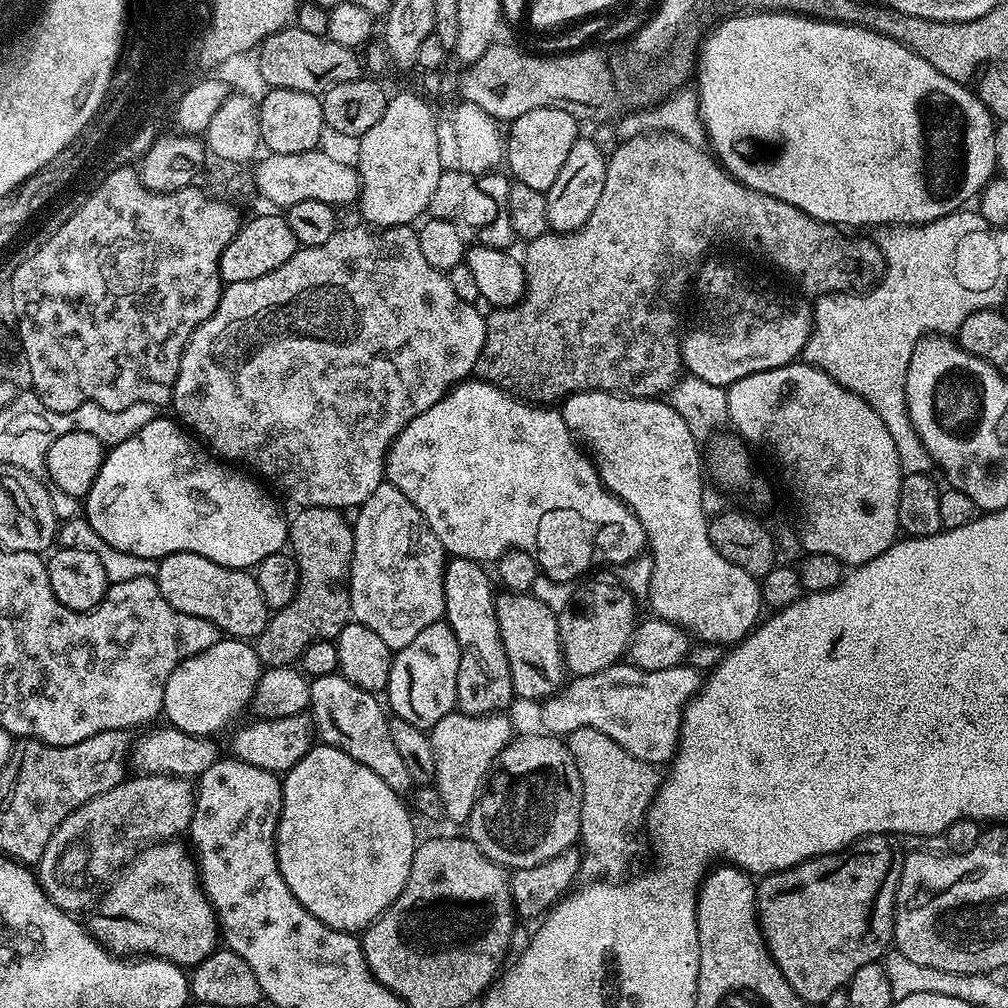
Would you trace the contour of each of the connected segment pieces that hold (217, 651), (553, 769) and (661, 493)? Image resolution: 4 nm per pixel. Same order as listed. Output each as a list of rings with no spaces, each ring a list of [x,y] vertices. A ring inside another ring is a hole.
[[[223,643],[210,646],[210,650],[202,650],[202,654],[194,654],[194,658],[184,660],[166,678],[164,687],[164,711],[168,716],[167,723],[173,728],[182,730],[191,736],[215,737],[215,732],[224,728],[224,672],[232,672],[236,664],[232,660],[224,660]]]
[[[539,734],[540,736],[520,736],[517,735],[507,747],[503,748],[496,763],[486,781],[486,787],[481,791],[480,796],[476,799],[474,810],[470,814],[470,818],[466,822],[467,839],[473,840],[478,846],[478,850],[482,850],[482,854],[486,854],[486,858],[490,858],[495,864],[503,866],[508,870],[525,868],[526,866],[538,866],[538,862],[546,862],[550,858],[554,858],[558,854],[562,854],[570,847],[573,847],[580,838],[580,811],[582,810],[582,782],[578,778],[578,766],[574,766],[574,758],[570,754],[567,743],[563,739],[557,738],[551,734]]]
[[[576,392],[564,397],[558,411],[596,465],[604,487],[642,522],[646,548],[652,551],[652,573],[646,593],[651,615],[678,625],[689,637],[696,639],[697,636],[708,644],[739,644],[761,619],[761,585],[757,577],[746,574],[746,570],[734,566],[734,562],[726,562],[710,542],[709,517],[704,511],[706,485],[700,481],[702,454],[696,446],[693,425],[663,399],[622,396],[615,392]]]

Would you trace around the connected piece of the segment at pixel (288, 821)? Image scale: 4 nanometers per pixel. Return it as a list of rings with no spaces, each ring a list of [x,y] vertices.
[[[323,742],[317,743],[289,772],[283,773],[282,783],[284,797],[282,798],[280,822],[276,826],[276,857],[286,886],[290,886],[294,898],[298,898],[298,902],[302,902],[302,906],[306,906],[306,910],[310,910],[314,918],[326,922],[331,928],[340,929],[341,932],[359,933],[368,925],[373,924],[396,901],[398,894],[402,894],[406,886],[406,878],[410,878],[410,866],[416,853],[418,835],[416,836],[416,828],[412,825],[413,813],[409,805],[407,803],[404,805],[400,801],[403,800],[401,793],[390,790],[390,786],[386,786],[386,782],[382,782],[382,778],[378,778],[374,770],[366,770],[366,766],[362,766],[362,762],[354,762],[350,754]]]

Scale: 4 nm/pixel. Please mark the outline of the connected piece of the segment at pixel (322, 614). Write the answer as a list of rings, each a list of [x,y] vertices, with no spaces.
[[[300,508],[297,516],[291,517],[288,526],[288,544],[290,554],[296,560],[300,571],[300,581],[296,587],[296,597],[286,606],[275,609],[269,615],[268,624],[260,635],[255,637],[256,656],[261,665],[269,668],[292,666],[299,661],[302,650],[310,642],[335,640],[336,635],[352,620],[352,603],[350,602],[350,566],[354,554],[354,534],[352,524],[339,508]]]

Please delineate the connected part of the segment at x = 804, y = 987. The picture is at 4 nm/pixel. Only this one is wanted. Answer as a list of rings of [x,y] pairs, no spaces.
[[[895,835],[865,836],[848,848],[842,849],[841,852],[815,856],[793,868],[787,868],[781,872],[771,872],[769,876],[763,877],[757,883],[756,910],[760,917],[760,929],[764,931],[766,946],[774,958],[778,970],[782,970],[786,982],[790,982],[790,986],[794,986],[797,994],[810,1006],[823,1005],[824,1000],[830,998],[830,994],[834,994],[834,990],[845,987],[850,982],[850,978],[854,978],[854,973],[861,966],[877,963],[893,947],[892,927],[894,926],[894,910],[896,909],[896,891],[900,881],[900,871],[904,865],[904,857],[905,853],[902,851],[900,841]]]

